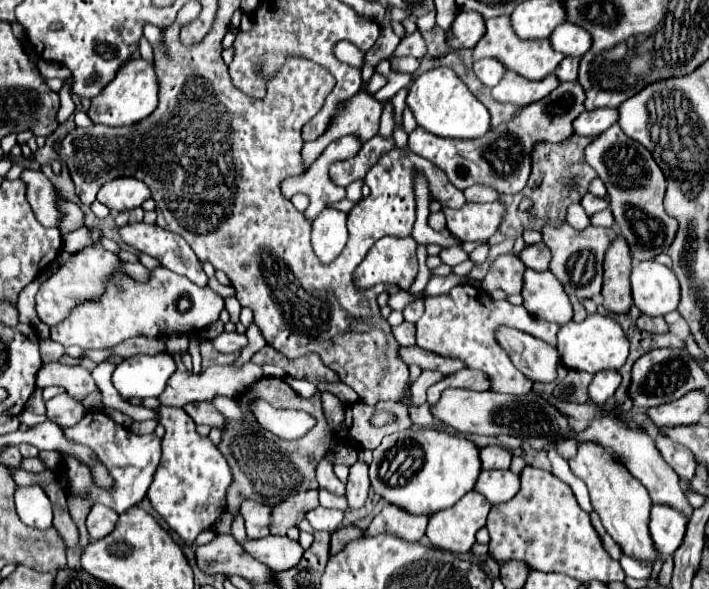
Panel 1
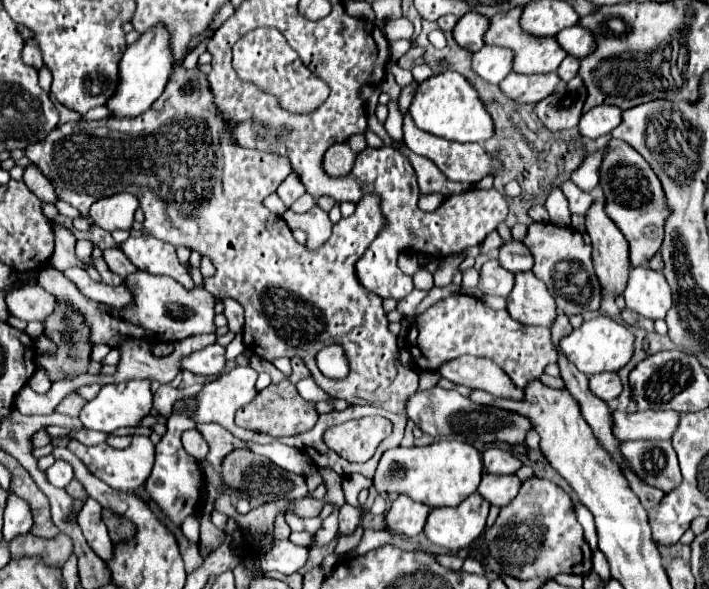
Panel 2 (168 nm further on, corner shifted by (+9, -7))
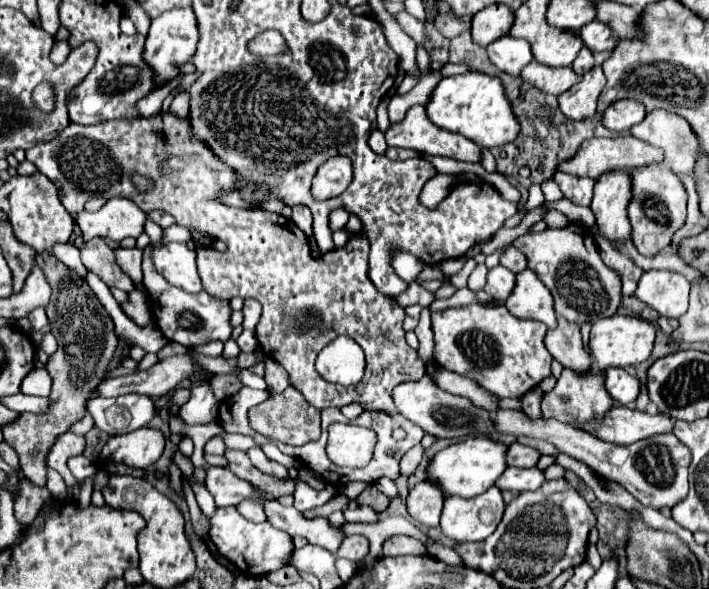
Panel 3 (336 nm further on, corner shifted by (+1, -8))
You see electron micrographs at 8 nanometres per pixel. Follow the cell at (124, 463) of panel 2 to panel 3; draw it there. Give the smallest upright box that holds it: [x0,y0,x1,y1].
[100,428,166,468]

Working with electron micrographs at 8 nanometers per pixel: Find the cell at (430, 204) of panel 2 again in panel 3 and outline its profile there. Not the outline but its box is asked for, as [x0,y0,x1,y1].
[420,174,456,208]

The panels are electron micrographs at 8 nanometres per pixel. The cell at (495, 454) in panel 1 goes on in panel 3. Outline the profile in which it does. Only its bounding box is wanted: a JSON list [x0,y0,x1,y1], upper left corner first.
[506,442,542,468]

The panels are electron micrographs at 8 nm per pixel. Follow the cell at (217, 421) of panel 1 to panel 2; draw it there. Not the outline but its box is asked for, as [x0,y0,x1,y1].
[196,423,246,469]

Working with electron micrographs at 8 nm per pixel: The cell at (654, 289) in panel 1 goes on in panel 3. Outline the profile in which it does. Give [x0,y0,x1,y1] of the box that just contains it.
[636,270,690,318]

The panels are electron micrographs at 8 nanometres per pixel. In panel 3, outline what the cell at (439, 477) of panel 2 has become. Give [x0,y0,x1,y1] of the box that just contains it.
[428,436,508,498]

